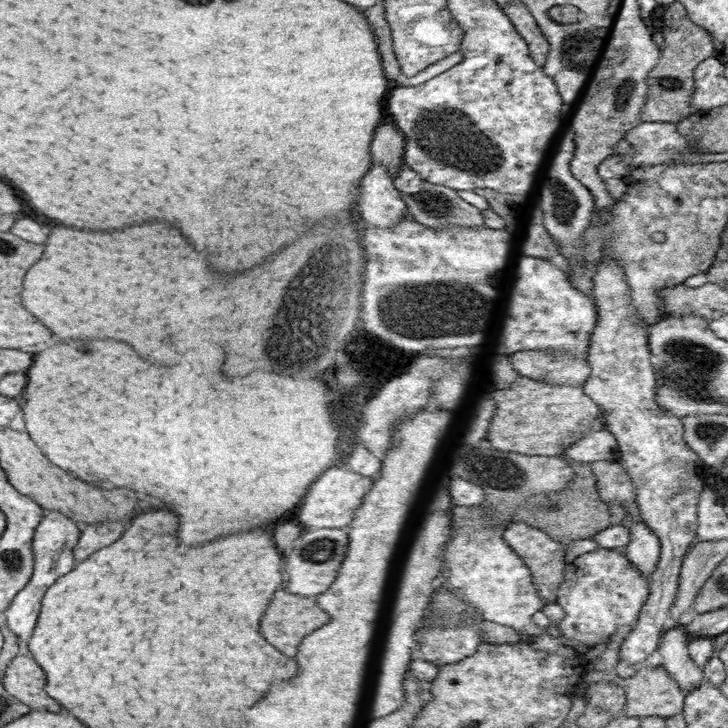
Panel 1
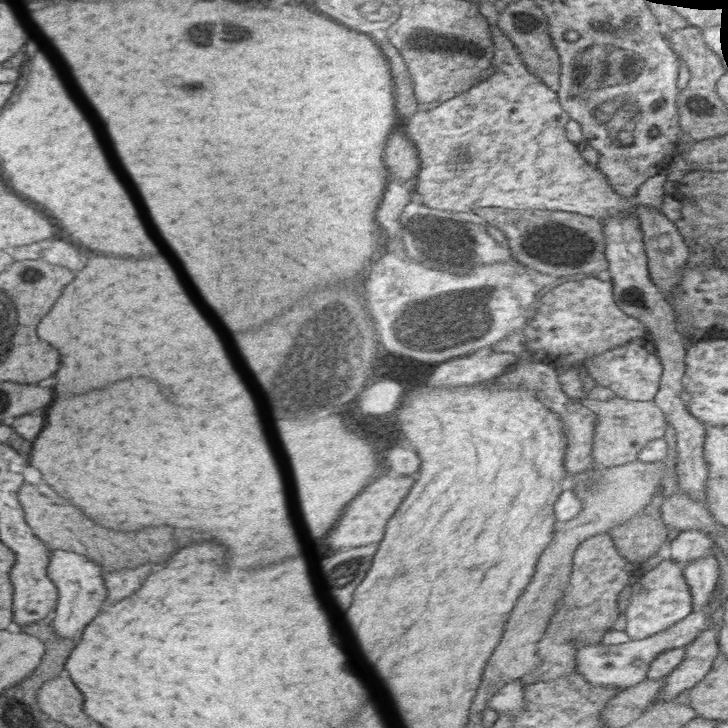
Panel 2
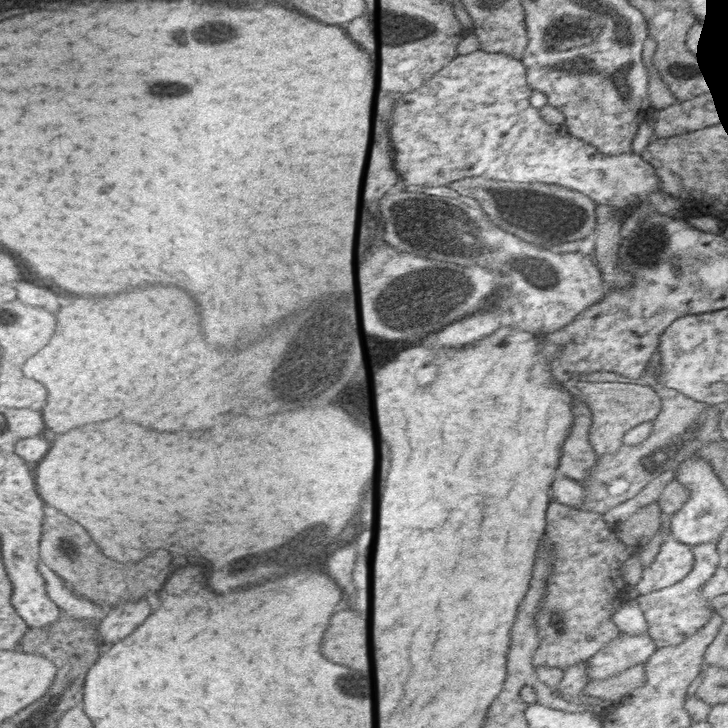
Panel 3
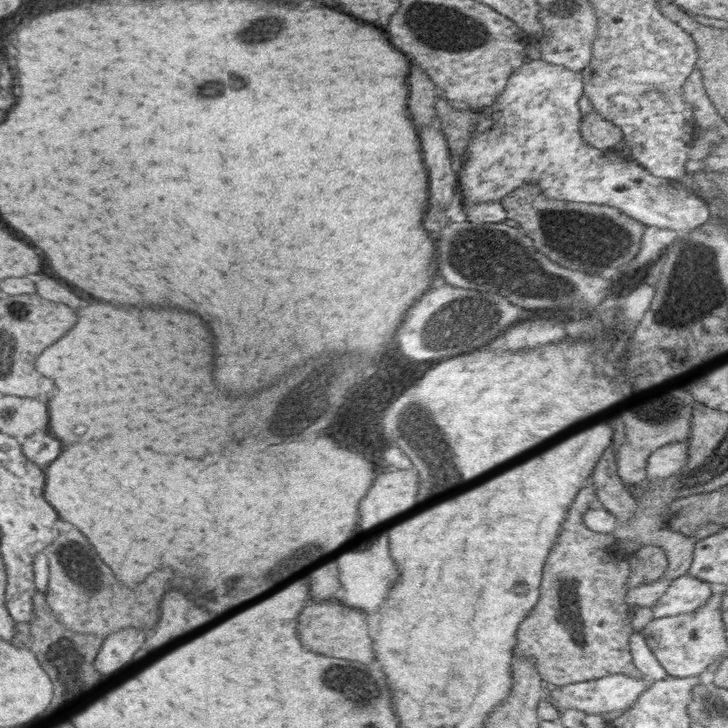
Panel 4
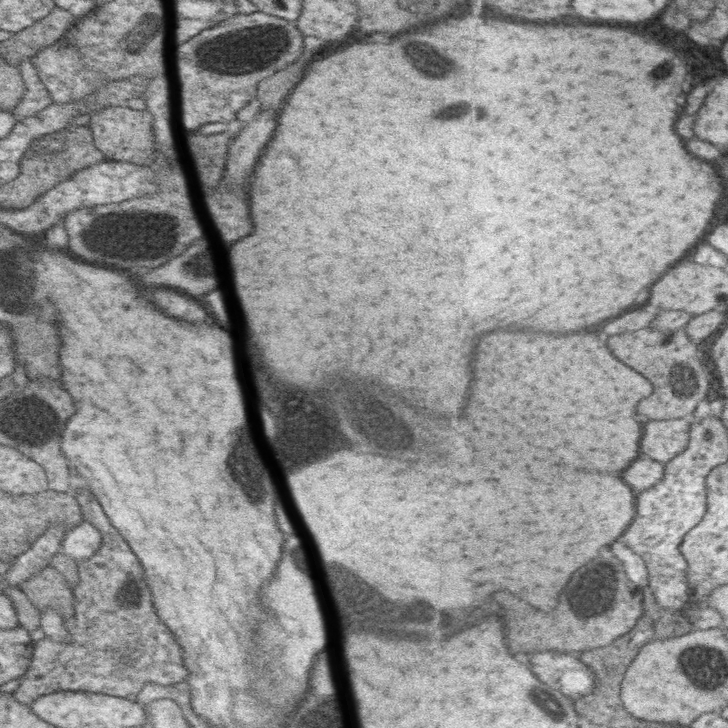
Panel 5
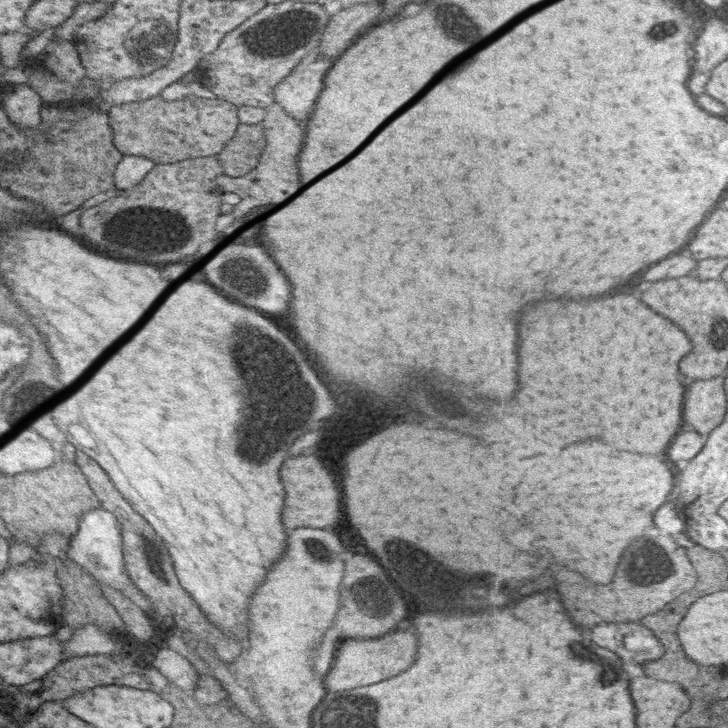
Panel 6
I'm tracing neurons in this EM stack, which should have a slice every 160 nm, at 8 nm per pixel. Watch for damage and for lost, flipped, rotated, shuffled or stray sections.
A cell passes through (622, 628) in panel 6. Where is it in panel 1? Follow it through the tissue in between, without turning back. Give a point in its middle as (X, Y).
(92, 538)

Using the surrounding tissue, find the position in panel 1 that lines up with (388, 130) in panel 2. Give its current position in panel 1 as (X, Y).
(383, 103)

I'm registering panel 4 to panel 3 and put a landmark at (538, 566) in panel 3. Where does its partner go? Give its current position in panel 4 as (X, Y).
(547, 575)

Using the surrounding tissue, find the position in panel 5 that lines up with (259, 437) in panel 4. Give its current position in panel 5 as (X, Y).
(409, 441)

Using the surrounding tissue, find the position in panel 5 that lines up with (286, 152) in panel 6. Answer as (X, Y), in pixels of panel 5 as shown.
(229, 173)

